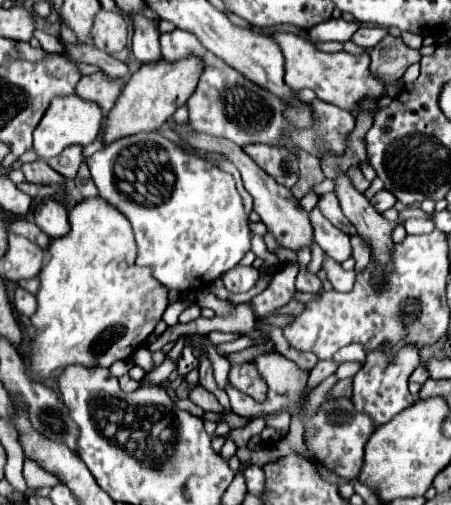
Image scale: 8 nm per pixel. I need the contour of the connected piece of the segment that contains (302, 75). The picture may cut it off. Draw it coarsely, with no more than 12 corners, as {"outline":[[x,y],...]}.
{"outline":[[276,33],[284,81],[340,109],[382,97],[370,55],[322,53]]}

